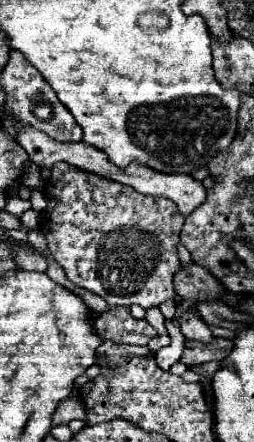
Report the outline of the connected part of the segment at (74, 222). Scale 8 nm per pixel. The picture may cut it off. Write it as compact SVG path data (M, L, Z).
M59 162L51 168L43 196L47 200L47 208L39 214L39 230L47 240L51 260L65 270L67 280L103 296L109 306L129 308L139 304L149 310L175 298L173 278L181 268L177 244L185 216L173 202L159 196L137 194L131 186L121 186L119 182L101 178L99 174L89 174L87 170L73 168L67 162Z

